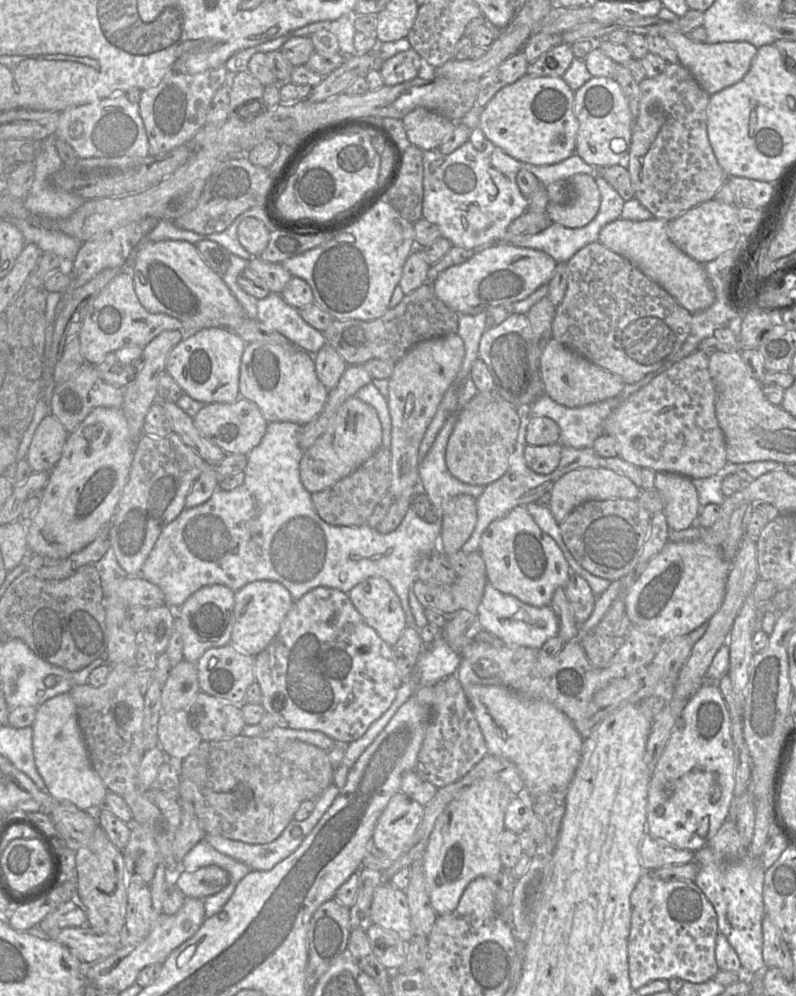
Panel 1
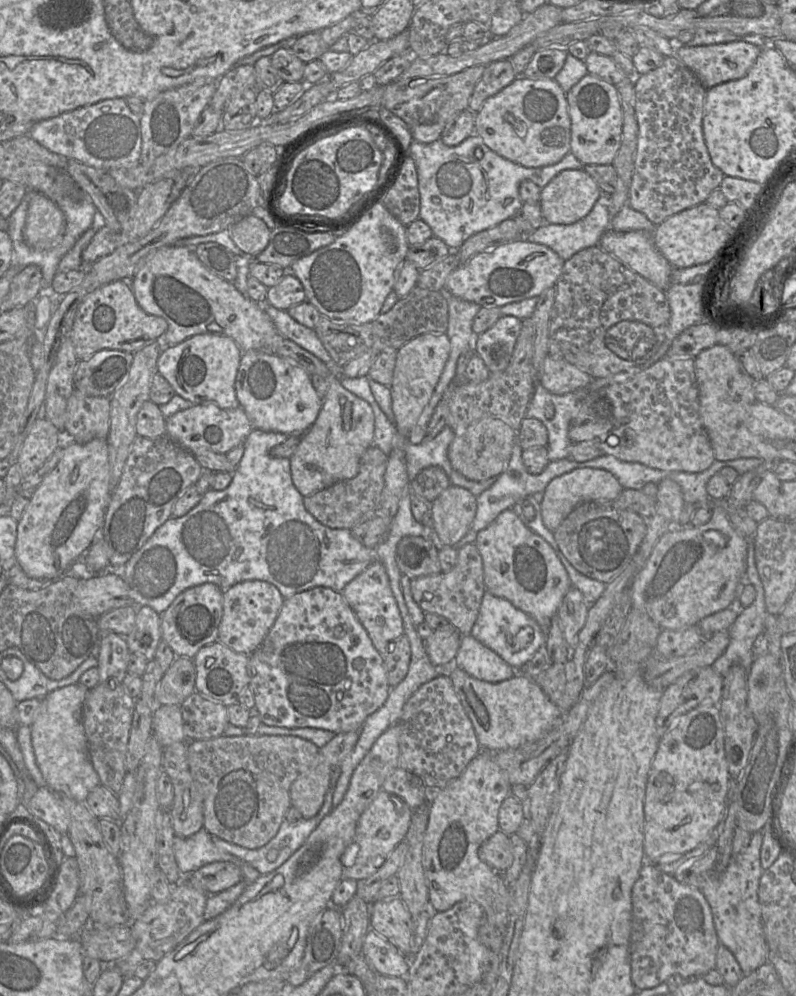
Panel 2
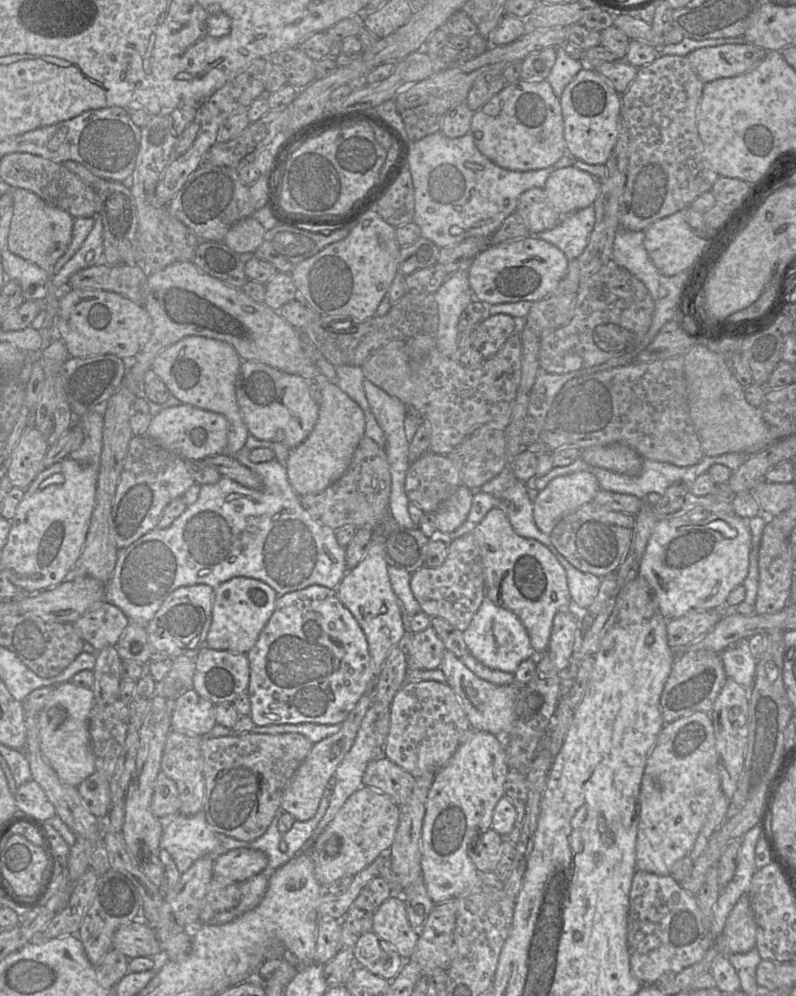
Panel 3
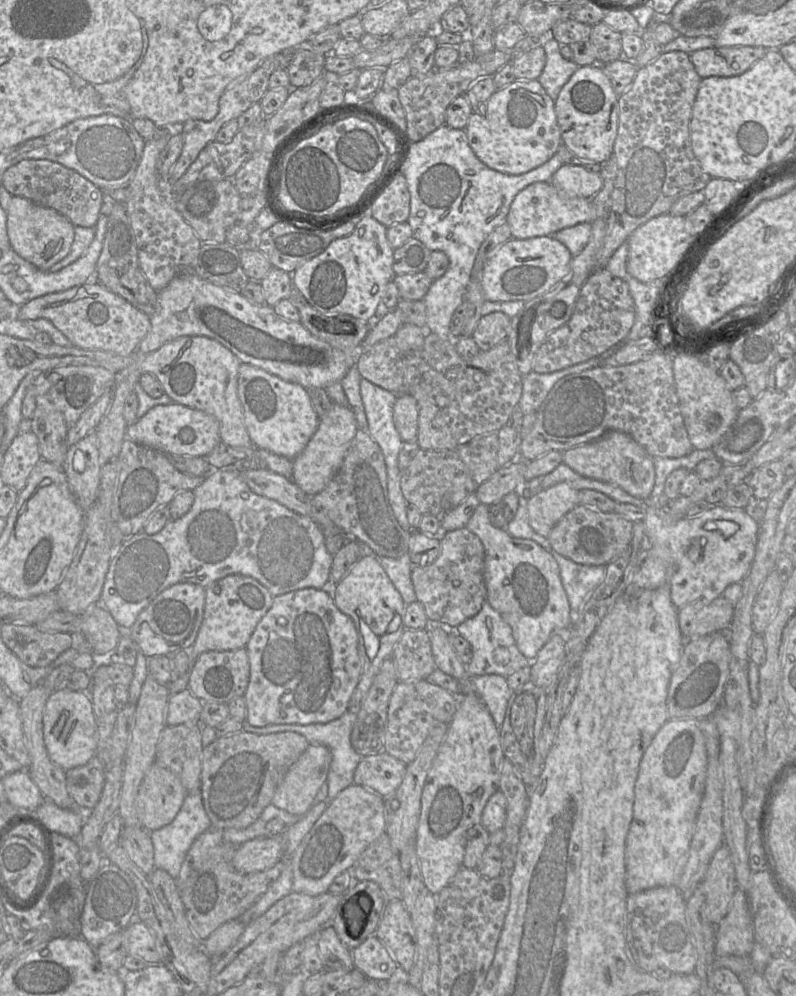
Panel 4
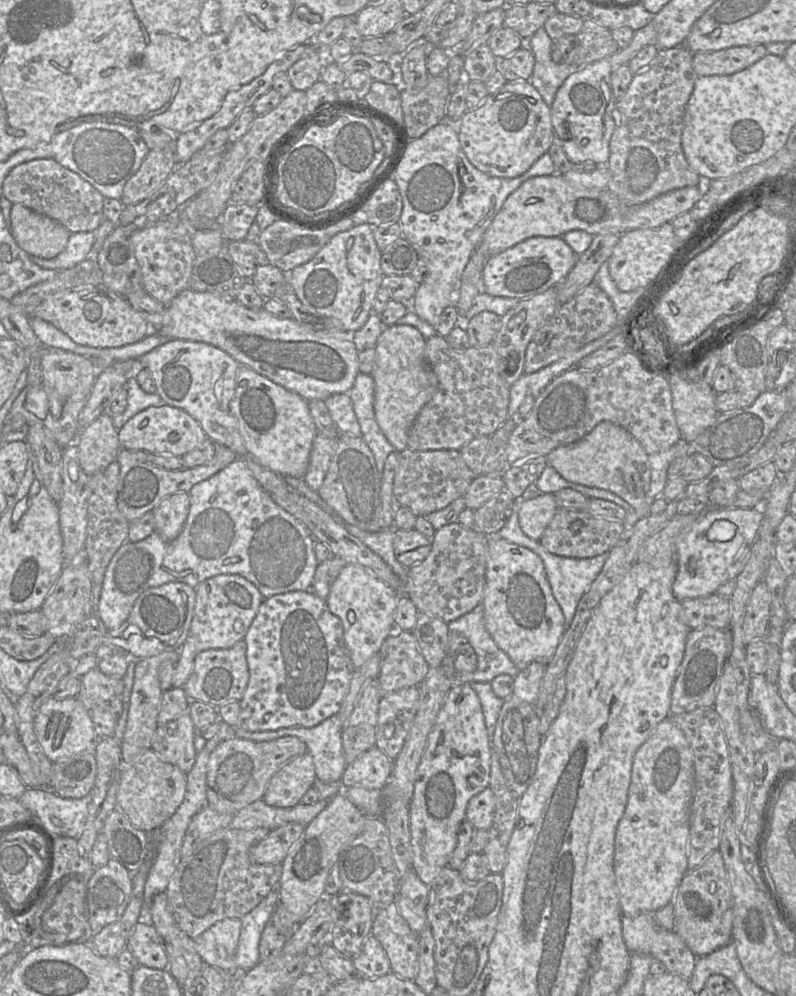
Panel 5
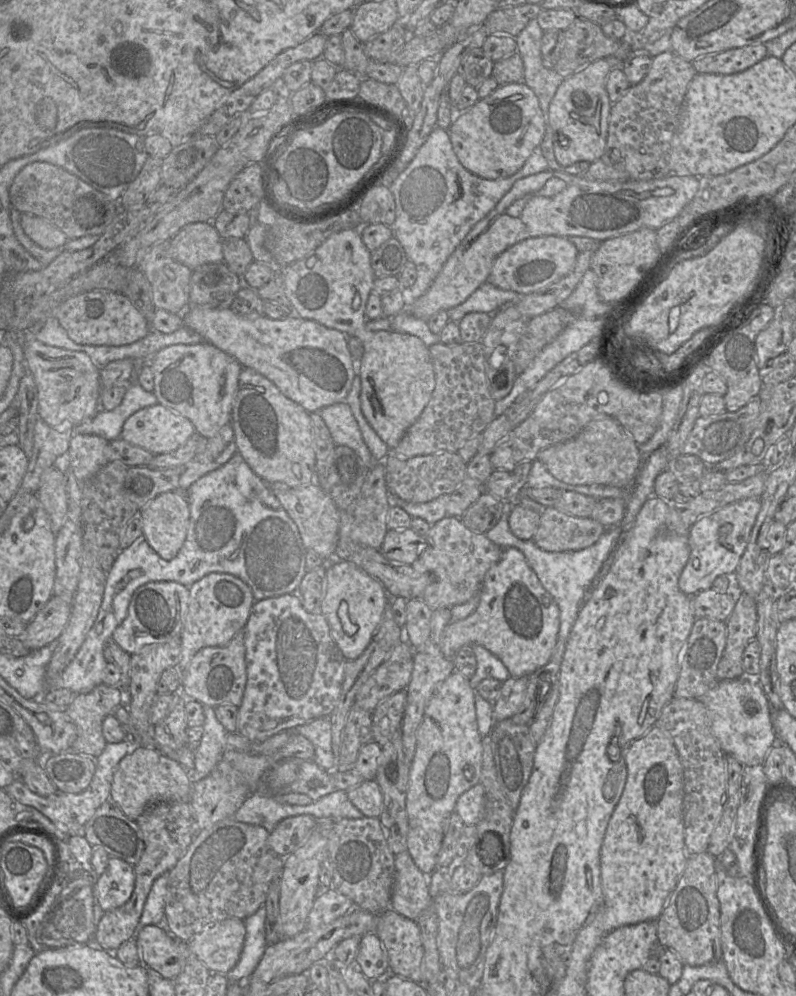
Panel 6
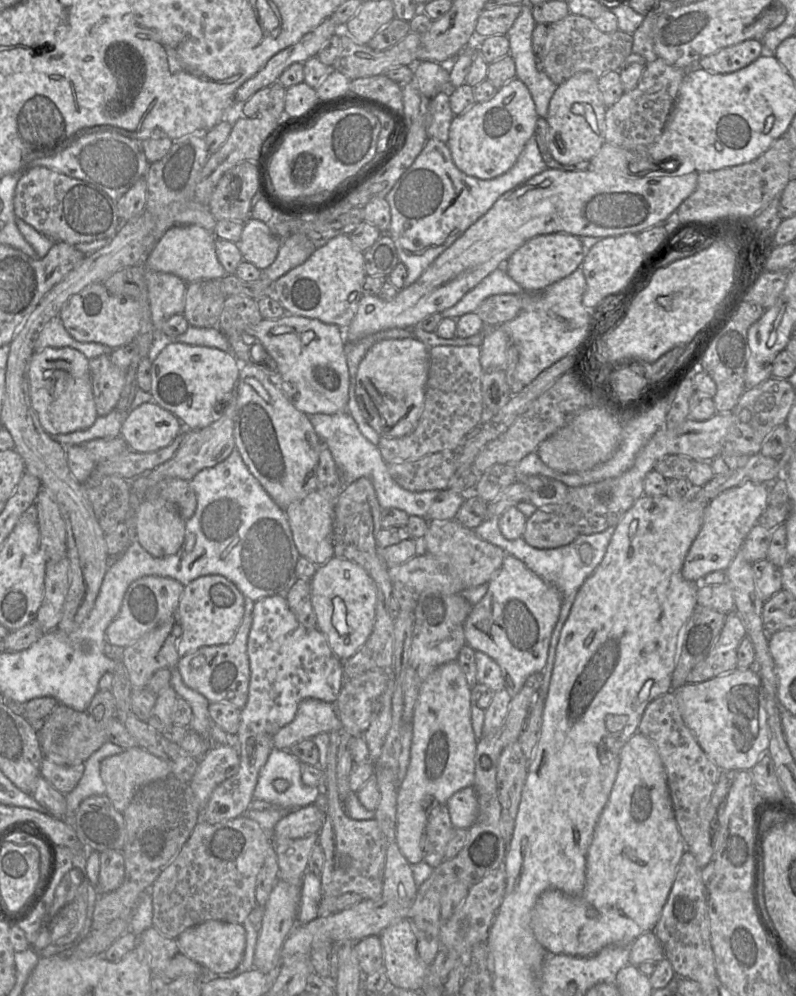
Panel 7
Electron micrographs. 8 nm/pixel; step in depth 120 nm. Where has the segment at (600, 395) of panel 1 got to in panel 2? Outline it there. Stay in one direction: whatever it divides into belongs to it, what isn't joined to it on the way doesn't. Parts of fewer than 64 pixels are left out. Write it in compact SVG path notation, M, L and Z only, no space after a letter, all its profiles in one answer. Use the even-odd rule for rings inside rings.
M547 356L544 360L541 385L557 395L570 393L588 385L593 379L571 363Z

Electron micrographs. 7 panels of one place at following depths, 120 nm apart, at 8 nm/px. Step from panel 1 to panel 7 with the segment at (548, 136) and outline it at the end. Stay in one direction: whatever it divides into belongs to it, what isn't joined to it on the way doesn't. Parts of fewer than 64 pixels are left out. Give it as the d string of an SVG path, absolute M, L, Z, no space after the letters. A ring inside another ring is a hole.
M514 78L497 90L488 101L475 102L460 115L454 115L447 145L456 167L468 176L492 179L507 172L516 162L526 142L534 137L538 119L535 104L526 85Z

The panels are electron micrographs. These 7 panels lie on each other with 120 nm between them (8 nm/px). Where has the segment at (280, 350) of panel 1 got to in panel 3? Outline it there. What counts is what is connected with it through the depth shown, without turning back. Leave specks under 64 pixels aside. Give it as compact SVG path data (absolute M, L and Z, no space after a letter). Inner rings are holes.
M242 362L236 378L236 397L249 434L259 440L280 442L290 449L311 434L318 420L319 404L311 396L308 381L261 362Z

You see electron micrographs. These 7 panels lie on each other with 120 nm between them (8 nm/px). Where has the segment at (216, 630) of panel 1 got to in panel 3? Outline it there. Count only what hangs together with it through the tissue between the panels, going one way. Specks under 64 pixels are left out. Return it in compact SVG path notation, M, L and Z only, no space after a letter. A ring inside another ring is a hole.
M206 584L179 587L161 604L154 617L146 624L148 641L153 651L166 653L171 658L193 655L206 647L212 622L214 588Z

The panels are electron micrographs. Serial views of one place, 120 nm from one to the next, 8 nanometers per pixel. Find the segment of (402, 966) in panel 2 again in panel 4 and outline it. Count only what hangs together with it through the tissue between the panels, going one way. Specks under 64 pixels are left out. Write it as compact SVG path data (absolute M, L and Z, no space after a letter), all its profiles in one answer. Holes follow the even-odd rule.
M375 935L369 936L351 952L354 967L367 979L388 980L398 967L389 949Z

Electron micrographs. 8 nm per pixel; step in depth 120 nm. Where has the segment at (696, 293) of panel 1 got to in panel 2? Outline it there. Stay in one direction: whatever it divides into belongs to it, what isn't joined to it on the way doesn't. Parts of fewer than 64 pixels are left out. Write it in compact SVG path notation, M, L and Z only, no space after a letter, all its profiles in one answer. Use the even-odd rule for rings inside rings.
M607 229L599 246L660 290L668 288L673 266L656 248L651 233Z

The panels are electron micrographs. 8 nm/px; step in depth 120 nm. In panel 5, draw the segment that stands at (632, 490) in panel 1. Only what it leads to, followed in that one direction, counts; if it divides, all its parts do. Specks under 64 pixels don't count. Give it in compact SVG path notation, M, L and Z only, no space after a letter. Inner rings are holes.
M542 493L536 498L521 500L518 513L521 530L539 541L558 509L554 493Z

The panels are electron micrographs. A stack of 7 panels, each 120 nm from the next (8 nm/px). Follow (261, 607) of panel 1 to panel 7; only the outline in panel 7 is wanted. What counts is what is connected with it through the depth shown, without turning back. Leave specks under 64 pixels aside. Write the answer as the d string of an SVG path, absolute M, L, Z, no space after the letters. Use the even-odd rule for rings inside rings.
M221 575L199 577L184 587L177 617L182 628L178 654L183 657L198 648L229 643L239 628L248 602L241 591Z

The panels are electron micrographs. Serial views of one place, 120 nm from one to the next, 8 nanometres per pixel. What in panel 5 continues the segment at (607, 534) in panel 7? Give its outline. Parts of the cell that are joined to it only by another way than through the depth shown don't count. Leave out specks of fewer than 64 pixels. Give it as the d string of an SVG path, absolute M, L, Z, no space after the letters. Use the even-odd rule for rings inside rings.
M521 499L516 500L517 501L514 504L514 510L511 516L509 517L506 524L499 530L496 536L503 538L511 543L528 548L542 559L545 567L546 577L551 586L553 596L564 614L565 626L568 628L575 616L580 599L601 572L604 563L609 557L609 552L605 552L591 558L571 558L550 553L540 543L540 541L528 537L521 530L518 521Z

